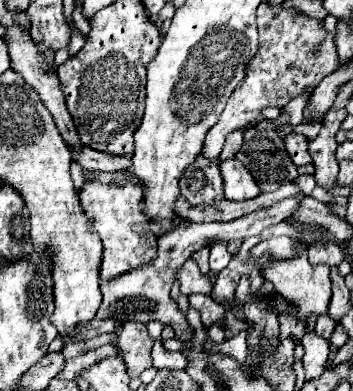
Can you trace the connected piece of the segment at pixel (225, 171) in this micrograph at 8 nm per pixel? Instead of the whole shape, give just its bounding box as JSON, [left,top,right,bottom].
[220,160,260,200]

